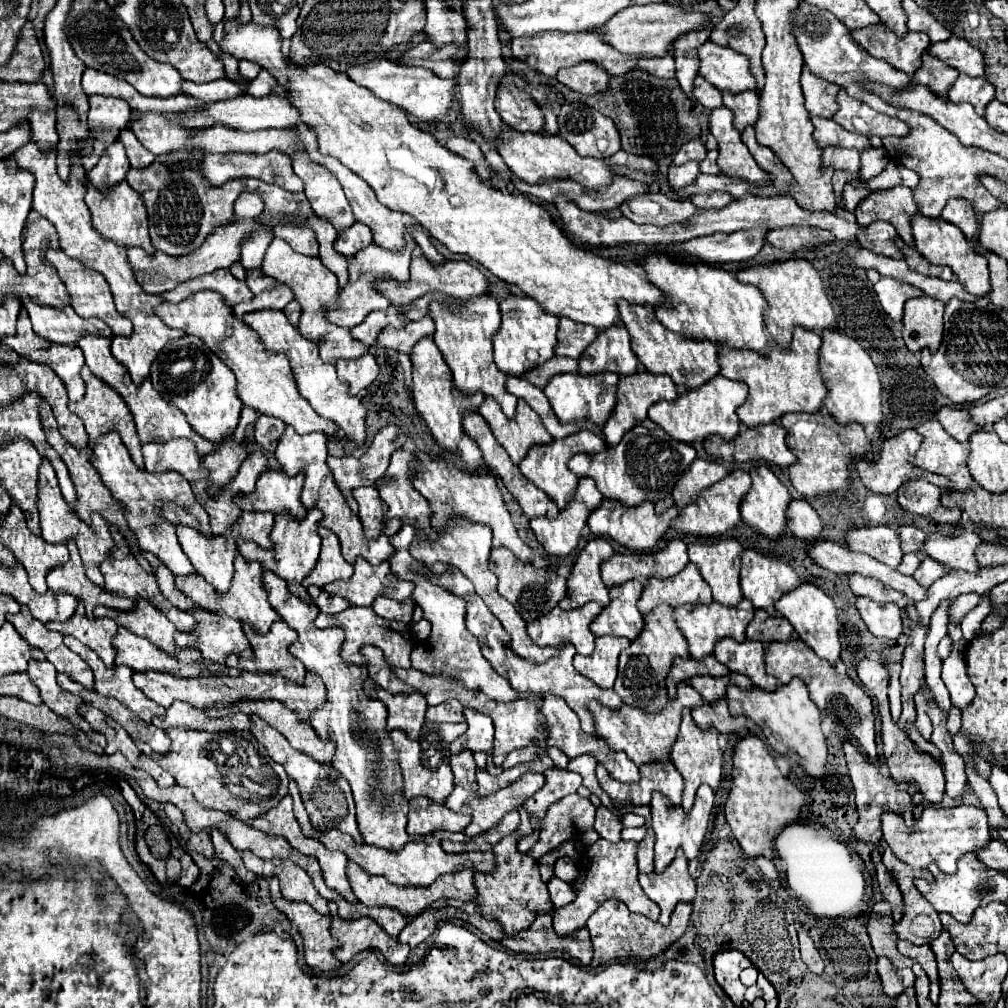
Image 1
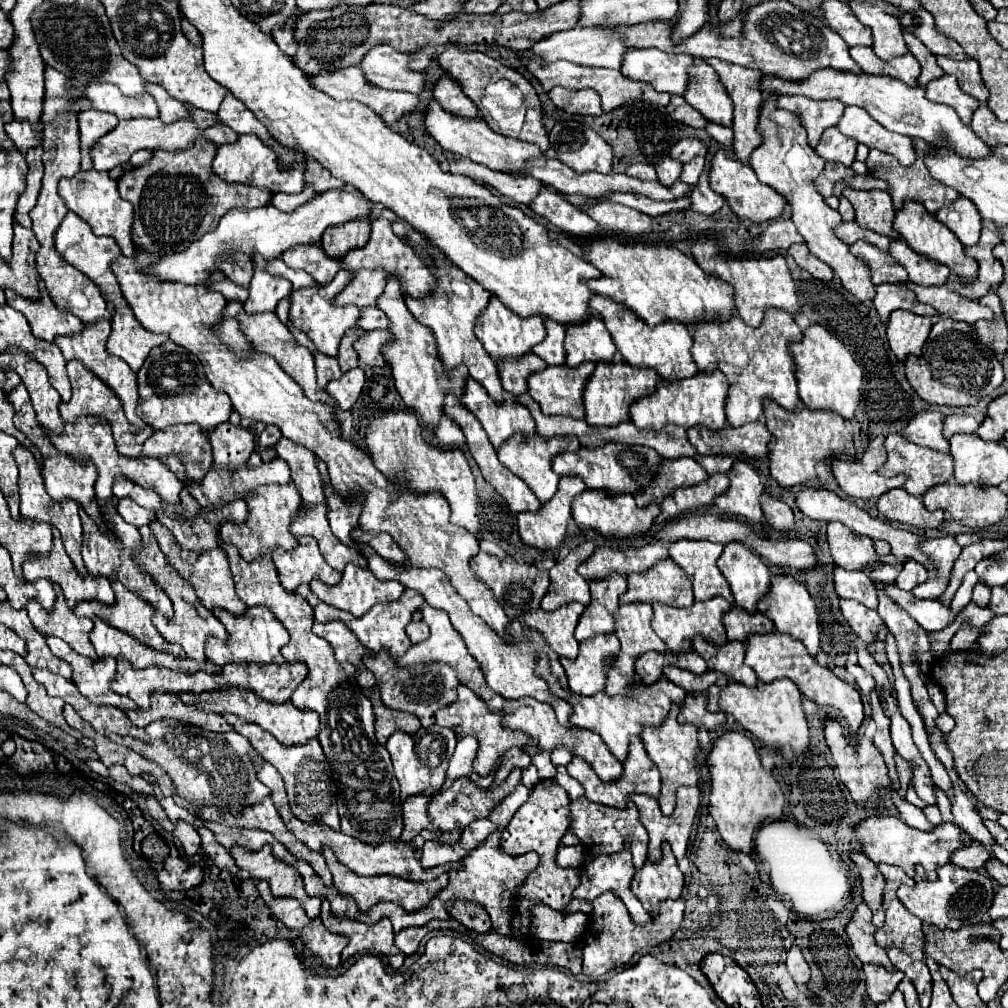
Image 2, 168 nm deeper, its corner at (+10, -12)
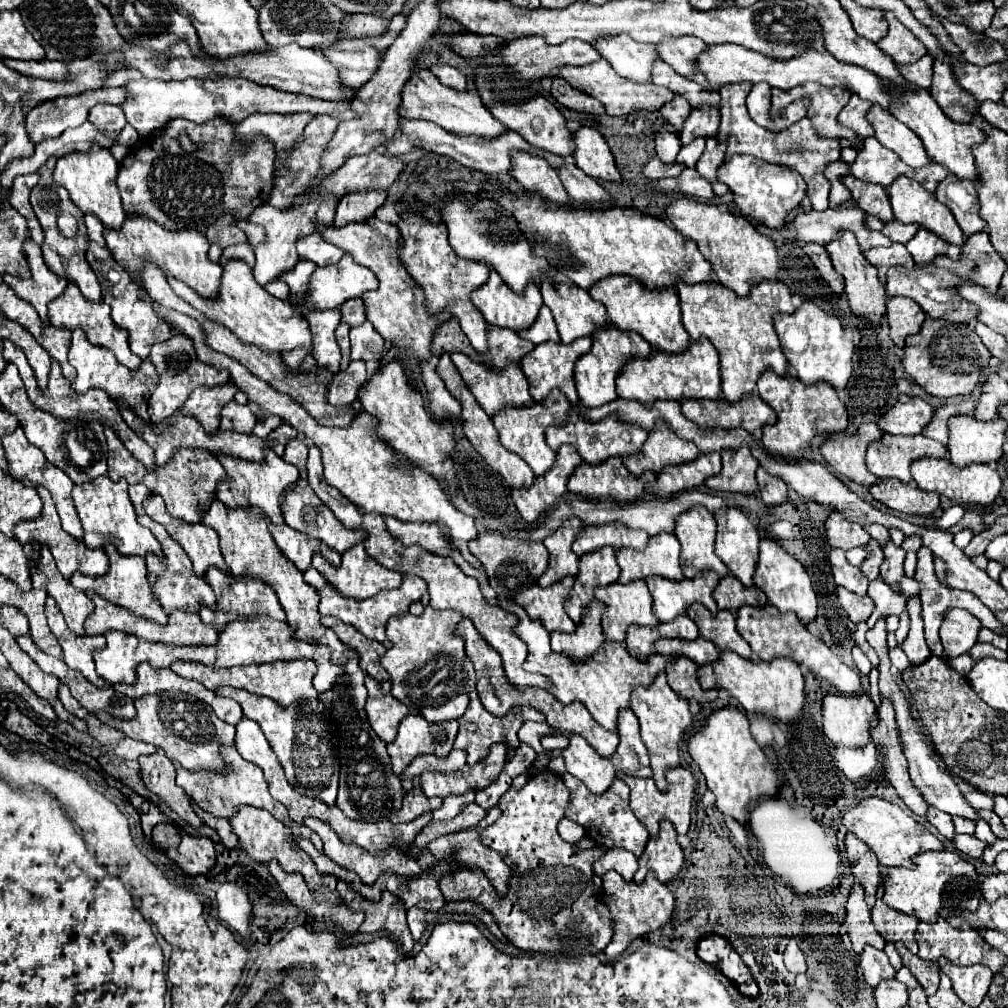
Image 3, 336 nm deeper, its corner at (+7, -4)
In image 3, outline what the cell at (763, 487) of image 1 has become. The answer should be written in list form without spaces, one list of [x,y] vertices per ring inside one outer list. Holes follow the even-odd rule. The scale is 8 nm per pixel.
[[[749,447],[741,449],[725,449],[721,451],[721,473],[717,477],[707,477],[705,485],[717,491],[737,491],[737,493],[753,493],[757,489],[755,471],[759,467],[757,459],[751,455]]]

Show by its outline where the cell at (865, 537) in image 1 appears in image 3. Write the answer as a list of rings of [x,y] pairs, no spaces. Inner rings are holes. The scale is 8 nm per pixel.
[[[833,511],[829,519],[825,521],[825,531],[827,531],[827,541],[831,547],[839,549],[853,549],[853,547],[863,547],[871,537],[869,533],[857,525],[847,521],[841,513]]]

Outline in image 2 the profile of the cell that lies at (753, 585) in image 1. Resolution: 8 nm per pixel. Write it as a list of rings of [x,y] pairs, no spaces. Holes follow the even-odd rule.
[[[728,543],[718,559],[718,569],[730,583],[736,605],[754,613],[772,581],[772,573],[762,559],[742,543]]]

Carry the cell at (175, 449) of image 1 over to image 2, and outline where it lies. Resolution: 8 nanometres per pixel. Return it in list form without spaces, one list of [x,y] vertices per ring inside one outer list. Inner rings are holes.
[[[176,425],[166,431],[154,431],[142,445],[140,457],[168,457],[174,455],[186,469],[186,479],[200,483],[212,467],[212,453],[208,435],[196,425]]]

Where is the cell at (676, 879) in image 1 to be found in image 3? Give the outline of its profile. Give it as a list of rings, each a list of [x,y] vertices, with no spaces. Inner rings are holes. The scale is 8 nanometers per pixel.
[[[663,819],[663,821],[661,821],[659,835],[657,835],[657,837],[651,837],[651,839],[647,841],[645,851],[643,851],[643,855],[639,857],[639,873],[643,873],[643,877],[645,877],[647,871],[655,871],[655,873],[657,873],[657,879],[659,879],[661,883],[667,883],[667,881],[671,881],[671,879],[679,873],[681,865],[683,865],[683,849],[681,849],[679,843],[677,843],[677,833],[675,833],[675,829],[673,829],[673,823],[671,823],[669,819]]]

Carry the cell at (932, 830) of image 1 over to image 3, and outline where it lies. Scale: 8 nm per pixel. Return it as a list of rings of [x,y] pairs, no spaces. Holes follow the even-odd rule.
[[[867,797],[859,801],[851,811],[843,815],[843,825],[869,849],[877,855],[879,865],[885,867],[905,867],[913,869],[913,855],[925,853],[925,851],[941,851],[943,843],[923,825],[913,819],[913,815],[899,809],[895,803],[889,803],[879,797]]]

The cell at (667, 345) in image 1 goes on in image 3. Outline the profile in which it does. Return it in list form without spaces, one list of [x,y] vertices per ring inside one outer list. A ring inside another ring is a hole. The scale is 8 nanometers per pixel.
[[[605,277],[605,281],[597,281],[589,289],[589,295],[601,301],[609,313],[609,319],[615,327],[623,331],[637,331],[653,349],[667,353],[681,353],[689,345],[689,335],[681,321],[679,297],[673,289],[661,289],[661,293],[649,293],[641,289],[633,277]]]

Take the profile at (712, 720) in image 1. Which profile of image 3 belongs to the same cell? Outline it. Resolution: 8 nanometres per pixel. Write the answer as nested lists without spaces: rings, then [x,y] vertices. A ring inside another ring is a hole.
[[[673,655],[669,661],[669,669],[665,669],[669,685],[681,697],[695,699],[699,703],[713,701],[717,697],[717,691],[703,691],[699,681],[697,681],[695,671],[697,671],[697,665],[693,661],[689,661],[687,657],[681,657],[681,655]]]

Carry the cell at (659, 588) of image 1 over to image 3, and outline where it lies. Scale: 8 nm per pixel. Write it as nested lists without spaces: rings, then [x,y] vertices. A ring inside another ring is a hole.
[[[661,533],[649,539],[649,545],[641,551],[619,549],[615,551],[621,577],[619,581],[629,583],[633,579],[645,579],[649,575],[663,575],[667,579],[683,579],[679,567],[679,541],[673,533]]]

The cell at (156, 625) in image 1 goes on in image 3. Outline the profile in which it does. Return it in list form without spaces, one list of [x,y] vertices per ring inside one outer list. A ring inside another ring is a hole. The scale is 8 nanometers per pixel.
[[[105,545],[105,553],[109,557],[109,571],[101,577],[85,577],[83,573],[75,573],[73,579],[71,579],[73,587],[81,589],[81,591],[93,589],[103,599],[107,599],[107,601],[111,601],[119,607],[125,607],[135,615],[141,615],[145,619],[151,619],[151,621],[157,621],[157,623],[163,625],[167,615],[165,615],[159,599],[151,591],[151,585],[149,585],[149,579],[147,579],[145,559],[143,557],[121,557],[121,553],[117,553],[117,549],[113,549],[113,545]]]

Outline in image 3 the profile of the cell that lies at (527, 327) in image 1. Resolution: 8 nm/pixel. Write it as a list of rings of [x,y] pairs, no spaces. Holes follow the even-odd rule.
[[[493,269],[489,271],[485,285],[475,289],[469,297],[489,325],[507,327],[513,331],[531,327],[543,305],[537,285],[529,285],[523,295],[517,295],[509,289],[509,285],[505,285],[505,281],[501,281],[499,273],[493,273]]]

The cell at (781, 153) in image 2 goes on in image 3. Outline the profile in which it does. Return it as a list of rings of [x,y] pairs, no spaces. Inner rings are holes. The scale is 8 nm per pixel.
[[[843,233],[837,241],[831,241],[827,245],[829,257],[833,261],[833,267],[845,277],[845,293],[849,299],[849,307],[853,315],[861,315],[867,317],[871,323],[879,325],[881,317],[885,315],[885,287],[879,283],[877,279],[877,269],[873,265],[869,265],[869,261],[863,257],[863,253],[859,251],[857,239],[853,233]]]

